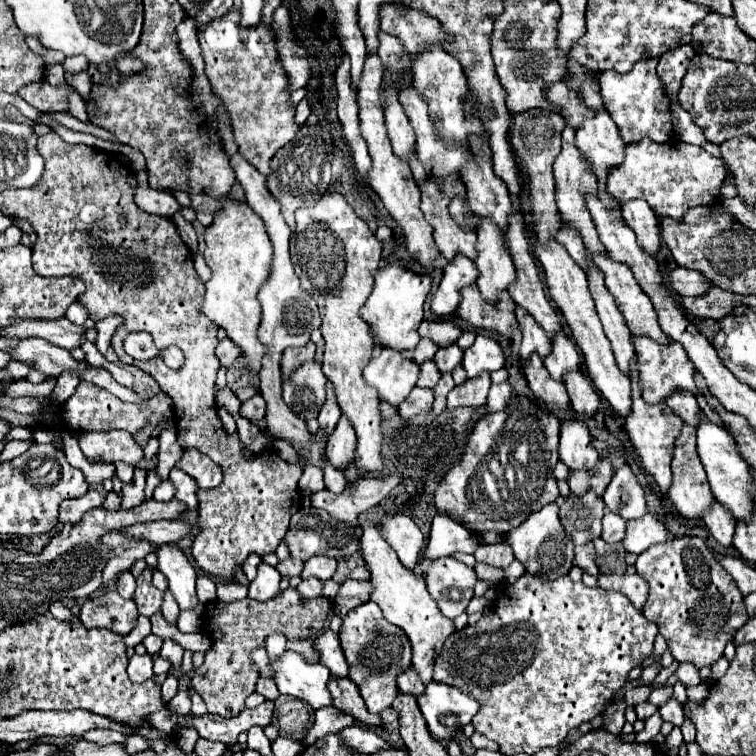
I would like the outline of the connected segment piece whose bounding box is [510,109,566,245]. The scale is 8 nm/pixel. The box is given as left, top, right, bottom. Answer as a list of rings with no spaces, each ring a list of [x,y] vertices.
[[[526,111],[522,115],[516,115],[512,121],[512,131],[510,131],[510,141],[512,147],[522,161],[522,171],[528,177],[530,185],[530,201],[532,201],[532,229],[538,235],[538,241],[548,245],[554,235],[562,227],[562,217],[558,213],[556,201],[554,201],[554,177],[552,177],[552,163],[558,157],[560,151],[560,135],[564,131],[566,123],[560,115],[550,113],[550,111]]]

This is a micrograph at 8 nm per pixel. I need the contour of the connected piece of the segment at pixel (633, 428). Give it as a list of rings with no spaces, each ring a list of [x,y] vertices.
[[[636,355],[630,361],[630,381],[632,381],[632,409],[630,415],[626,417],[626,431],[642,459],[642,465],[646,469],[646,473],[650,473],[660,491],[666,493],[672,481],[672,471],[670,471],[670,461],[672,461],[672,453],[674,453],[674,439],[682,427],[682,419],[678,415],[674,415],[670,411],[670,407],[666,407],[666,403],[656,403],[656,405],[648,405],[642,399],[642,389],[638,383],[638,367],[636,367]]]

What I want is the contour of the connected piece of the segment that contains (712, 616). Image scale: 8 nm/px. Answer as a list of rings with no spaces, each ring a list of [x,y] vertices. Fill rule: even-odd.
[[[676,537],[660,545],[652,545],[646,553],[638,555],[636,571],[650,585],[650,597],[642,607],[646,619],[654,621],[668,641],[674,659],[690,661],[696,667],[716,663],[728,641],[746,623],[748,613],[744,597],[734,579],[714,559],[712,551],[698,537]],[[686,547],[686,569],[684,569]]]

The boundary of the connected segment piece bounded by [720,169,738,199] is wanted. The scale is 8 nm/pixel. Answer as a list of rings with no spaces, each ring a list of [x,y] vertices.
[[[728,169],[728,177],[724,179],[724,183],[722,183],[722,187],[720,187],[720,195],[724,197],[724,199],[730,199],[730,197],[734,197],[738,191],[736,191],[736,185],[734,185],[734,179],[732,179],[732,171]]]

